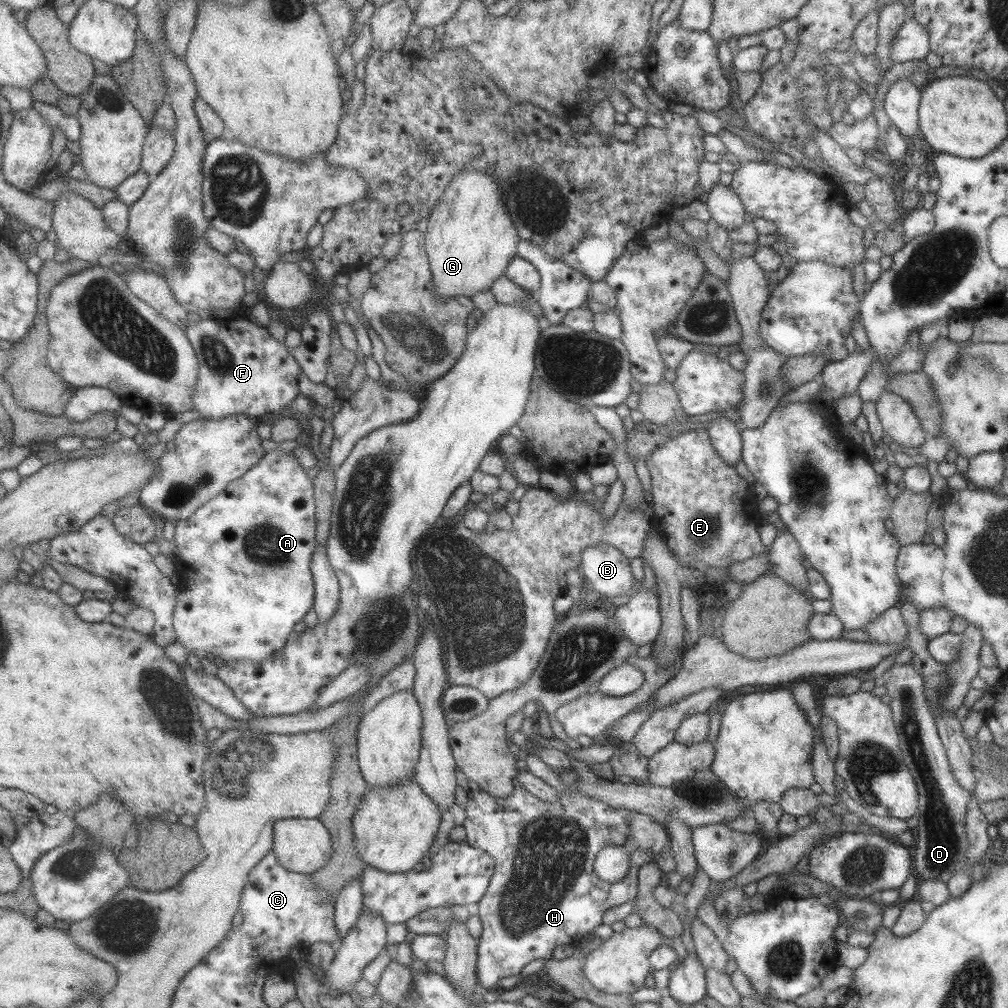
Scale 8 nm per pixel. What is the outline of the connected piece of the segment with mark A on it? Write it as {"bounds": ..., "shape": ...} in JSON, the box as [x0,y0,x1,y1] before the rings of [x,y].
{"bounds":[174,446,316,661],"shape":[[[279,446],[273,450],[269,450],[268,452],[264,452],[261,459],[259,459],[251,468],[248,468],[238,479],[232,480],[230,483],[226,485],[226,489],[224,492],[219,493],[216,495],[214,499],[209,500],[206,504],[203,504],[202,507],[196,508],[193,514],[189,515],[189,518],[185,520],[178,520],[176,521],[177,525],[175,527],[175,541],[177,546],[179,547],[179,554],[178,558],[181,562],[185,562],[189,568],[193,568],[195,575],[194,578],[181,578],[180,579],[180,586],[179,586],[179,600],[178,605],[174,614],[174,627],[176,628],[177,634],[177,642],[181,644],[186,650],[186,652],[193,654],[199,658],[205,656],[206,654],[211,654],[213,656],[218,656],[223,660],[248,660],[248,661],[260,661],[263,660],[265,657],[271,656],[274,652],[277,652],[279,649],[282,650],[283,645],[287,642],[287,636],[293,632],[293,628],[296,622],[299,622],[304,614],[311,608],[313,602],[313,583],[312,583],[312,576],[311,571],[309,568],[309,561],[312,555],[312,550],[316,545],[316,538],[315,538],[315,506],[314,506],[314,494],[313,494],[313,484],[312,479],[309,478],[307,470],[302,468],[299,465],[299,462],[295,459],[293,455],[293,451],[284,451]]]}

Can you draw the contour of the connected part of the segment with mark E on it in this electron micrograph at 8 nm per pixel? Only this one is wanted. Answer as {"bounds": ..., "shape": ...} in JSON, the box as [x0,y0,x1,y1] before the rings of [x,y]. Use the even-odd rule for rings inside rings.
{"bounds":[645,429,768,570],"shape":[[[705,429],[691,430],[675,436],[675,439],[669,439],[669,441],[663,444],[661,448],[654,450],[646,458],[645,462],[646,467],[650,472],[652,495],[652,502],[650,504],[650,508],[652,509],[651,525],[653,526],[653,530],[663,537],[668,548],[672,549],[673,552],[677,554],[677,558],[679,558],[677,562],[683,564],[683,566],[705,570],[707,567],[728,567],[731,563],[745,560],[751,555],[756,555],[757,553],[768,554],[768,547],[764,546],[761,541],[759,541],[759,535],[757,533],[757,527],[759,527],[765,520],[764,515],[757,509],[758,502],[756,501],[756,496],[752,490],[752,485],[746,480],[743,480],[743,478],[736,473],[734,467],[727,466],[727,464],[721,460],[721,457],[717,454],[717,451],[712,447]]]}

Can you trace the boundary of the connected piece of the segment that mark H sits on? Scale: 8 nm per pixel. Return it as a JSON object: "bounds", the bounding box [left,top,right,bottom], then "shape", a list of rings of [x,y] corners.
{"bounds":[462,768,651,989],"shape":[[[572,768],[568,772],[562,772],[562,774],[557,774],[563,785],[567,786],[567,791],[559,793],[558,800],[555,802],[545,802],[543,808],[537,808],[537,800],[535,798],[499,798],[490,799],[489,795],[478,787],[471,787],[467,792],[467,801],[465,802],[465,812],[466,817],[463,821],[462,827],[465,829],[466,840],[465,843],[470,845],[472,848],[477,848],[483,850],[488,856],[491,856],[494,863],[494,872],[489,880],[489,885],[487,885],[487,890],[483,897],[477,902],[479,913],[479,920],[481,922],[482,930],[480,937],[478,938],[478,943],[476,944],[476,960],[477,960],[477,983],[481,988],[485,989],[497,989],[497,985],[502,978],[519,975],[521,969],[530,960],[535,960],[536,958],[551,959],[551,953],[553,948],[559,944],[570,944],[575,945],[585,937],[588,933],[592,932],[593,928],[602,924],[601,918],[603,913],[613,908],[614,906],[619,906],[623,903],[629,903],[629,901],[634,900],[636,897],[637,886],[638,886],[638,870],[641,864],[647,864],[651,862],[651,854],[647,851],[633,851],[630,854],[631,866],[629,866],[629,872],[615,884],[609,884],[609,882],[603,882],[595,876],[592,871],[593,860],[595,856],[601,849],[609,844],[621,845],[626,844],[627,838],[629,838],[629,826],[628,826],[628,816],[632,812],[625,808],[611,808],[590,796],[585,796],[584,794],[579,794],[574,791],[574,784],[577,782],[578,777]]]}

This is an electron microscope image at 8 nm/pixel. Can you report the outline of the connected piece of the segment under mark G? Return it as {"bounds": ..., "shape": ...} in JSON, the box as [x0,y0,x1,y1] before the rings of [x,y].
{"bounds":[424,170,519,298],"shape":[[[472,170],[456,174],[429,213],[424,232],[432,290],[440,298],[471,297],[504,274],[519,242],[494,178]]]}

